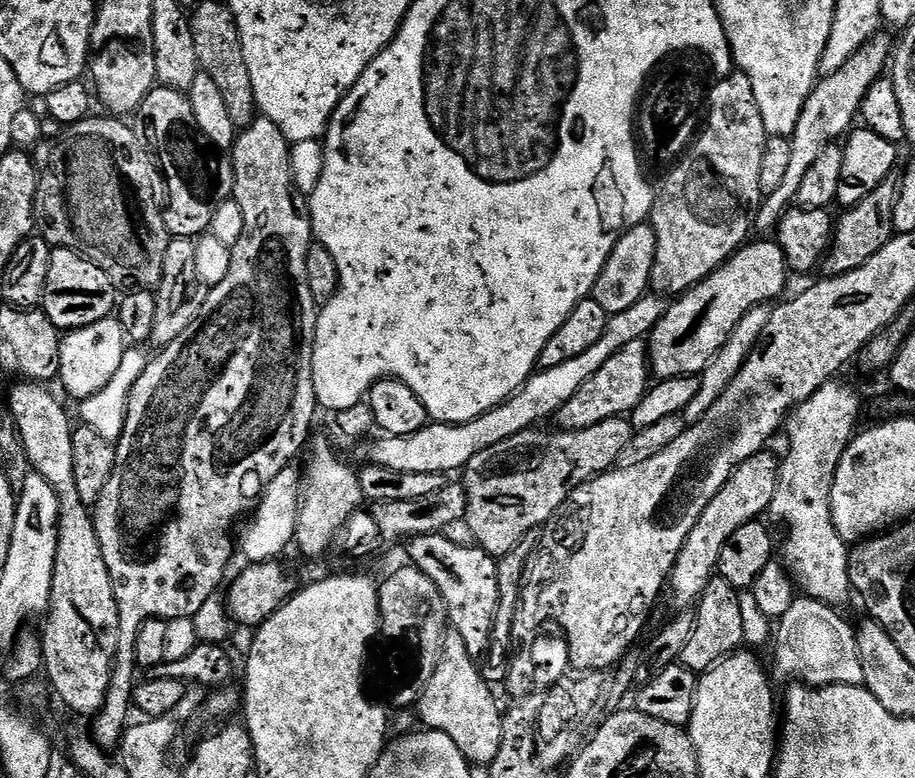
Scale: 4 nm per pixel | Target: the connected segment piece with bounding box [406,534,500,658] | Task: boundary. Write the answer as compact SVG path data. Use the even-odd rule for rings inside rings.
M441 534L435 536L413 536L407 541L408 556L411 563L418 570L422 570L422 574L426 574L426 578L430 578L430 582L434 582L438 586L438 590L442 594L442 598L448 603L448 623L451 631L462 634L462 642L466 642L466 650L470 650L470 654L474 657L483 657L482 654L491 646L492 631L496 628L496 611L500 608L500 568L497 557L485 552L483 548L477 546L475 548L467 548L466 546L454 546L454 542L450 542L450 538L446 538Z

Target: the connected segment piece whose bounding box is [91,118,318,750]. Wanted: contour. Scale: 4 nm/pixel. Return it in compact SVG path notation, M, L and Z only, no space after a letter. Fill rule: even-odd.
M257 118L252 121L250 127L243 129L243 131L237 135L236 144L230 150L230 159L232 162L232 169L234 170L234 186L232 187L234 199L238 206L242 208L242 218L245 219L245 226L242 227L241 237L238 238L237 244L231 247L232 257L230 258L230 270L226 273L226 278L222 278L222 282L211 285L209 292L212 293L210 293L205 300L203 297L202 303L199 305L198 311L195 313L195 320L192 325L188 329L184 330L182 334L179 334L178 338L175 338L174 342L170 342L168 345L164 346L162 351L159 353L161 356L156 356L154 358L152 356L151 359L147 361L145 369L142 370L141 377L134 382L132 392L129 394L128 398L128 412L125 414L125 428L122 430L120 439L115 445L116 465L110 474L110 482L106 482L106 490L102 490L100 501L94 505L96 537L100 543L102 558L106 562L106 570L112 579L112 585L114 586L114 598L116 599L116 605L118 606L118 618L120 619L120 641L116 647L116 663L112 670L110 686L108 687L108 693L104 699L104 705L100 707L99 712L96 713L94 719L91 721L91 724L93 723L93 733L91 732L91 735L94 737L95 742L104 750L115 749L117 745L119 745L120 741L124 739L124 733L130 724L130 719L128 720L128 711L131 713L134 708L132 702L132 690L138 680L138 669L136 666L136 659L134 658L134 642L138 638L138 630L142 630L142 622L146 622L147 620L192 620L193 617L198 614L198 610L201 609L202 604L206 602L207 599L217 595L218 589L216 589L216 587L218 587L220 583L222 583L221 585L225 583L224 571L227 570L228 563L232 560L232 548L234 552L234 540L231 540L231 538L228 537L228 527L230 527L244 511L246 511L245 513L249 511L250 505L257 499L258 490L263 489L270 482L274 482L276 475L293 463L292 459L299 454L300 447L303 449L305 445L309 443L310 433L313 431L312 419L315 418L316 412L318 413L316 395L314 394L314 370L312 369L312 355L314 354L314 338L316 337L316 317L318 315L318 306L314 302L314 294L310 294L310 278L306 274L306 254L308 253L308 245L313 243L314 240L312 234L312 216L308 212L308 201L306 197L300 193L298 186L294 182L290 142L286 137L284 137L282 130L278 130L278 126L274 122L270 122L263 118Z

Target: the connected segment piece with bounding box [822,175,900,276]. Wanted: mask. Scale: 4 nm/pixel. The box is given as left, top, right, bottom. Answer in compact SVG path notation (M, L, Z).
M895 175L887 176L861 204L839 213L841 216L834 224L832 247L822 265L828 276L841 276L850 270L858 270L858 266L870 262L870 258L874 258L874 254L878 254L878 250L882 250L882 246L892 239L894 202L898 202L899 193L899 179Z

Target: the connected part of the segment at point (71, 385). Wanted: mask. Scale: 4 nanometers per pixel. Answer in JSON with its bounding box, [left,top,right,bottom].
[59,318,125,402]

